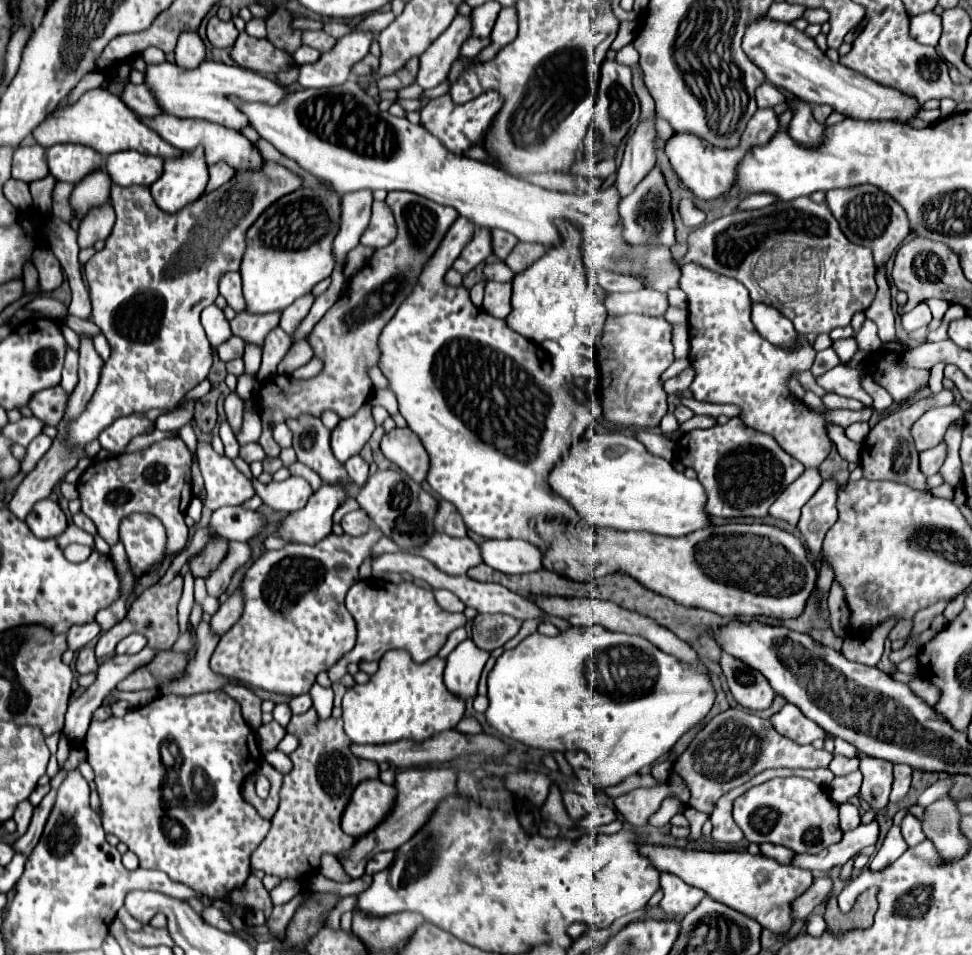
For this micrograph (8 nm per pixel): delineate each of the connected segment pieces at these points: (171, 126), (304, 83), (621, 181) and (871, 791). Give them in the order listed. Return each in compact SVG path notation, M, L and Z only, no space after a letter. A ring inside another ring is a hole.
M160 114L160 116L154 116L152 120L144 120L144 124L148 124L148 128L158 132L158 136L162 136L168 144L172 144L174 148L178 148L182 152L202 146L204 152L206 152L206 162L208 164L224 160L234 170L256 170L260 166L260 154L258 154L258 150L254 148L252 142L248 142L240 132L232 132L230 128L212 124L208 120L180 120L178 116Z
M352 32L338 40L338 44L320 56L314 64L300 66L298 84L302 88L326 88L326 86L340 86L344 80L350 78L352 64L360 62L370 48L372 42L370 32Z
M654 118L648 122L640 122L636 132L630 136L626 150L624 150L624 160L616 172L616 190L620 198L628 196L640 180L654 168L656 164L656 150L654 150L654 138L656 138L656 128L654 128Z
M862 756L860 758L860 772L864 774L862 782L862 798L872 804L872 812L862 814L864 822L870 822L876 818L876 814L888 804L890 788L892 788L892 762Z

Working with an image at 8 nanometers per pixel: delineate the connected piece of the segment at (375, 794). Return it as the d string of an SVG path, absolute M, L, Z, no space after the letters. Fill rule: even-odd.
M362 780L352 792L352 802L344 808L344 818L340 818L340 826L350 836L358 838L368 834L392 808L396 798L394 786L376 780Z

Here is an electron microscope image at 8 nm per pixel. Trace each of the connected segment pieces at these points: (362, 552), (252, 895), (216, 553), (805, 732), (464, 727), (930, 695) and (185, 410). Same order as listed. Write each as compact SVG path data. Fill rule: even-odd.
M378 528L362 536L330 534L318 544L286 544L280 550L264 552L246 572L244 590L244 612L240 620L220 638L210 668L224 676L234 676L242 682L260 686L264 690L300 696L308 692L316 680L316 674L328 670L342 654L350 652L356 642L356 624L344 606L344 596L350 586L358 580L358 568L368 558L370 548L382 536Z
M250 876L244 884L242 890L232 894L234 902L240 906L248 906L254 910L262 910L262 912L270 912L272 910L272 900L270 900L270 892L264 888L262 880L258 876Z
M210 538L208 546L202 550L202 554L190 560L192 574L200 576L200 578L206 578L222 562L226 552L228 552L228 540L226 538L218 538L218 540Z
M786 704L776 716L770 718L770 722L774 724L774 728L780 734L796 740L798 744L812 744L814 740L834 738L834 736L828 736L826 732L822 732L822 728L816 722L808 720L800 712L800 708L796 708L794 704Z
M464 716L460 720L460 724L456 726L456 730L464 732L464 734L478 734L478 732L482 732L482 724L472 716Z
M916 678L909 683L909 687L914 694L922 698L930 706L934 706L934 704L940 700L939 690L925 678Z
M184 400L174 412L160 414L160 416L156 418L154 426L156 426L158 430L178 430L178 428L186 426L188 422L192 422L194 404L196 404L196 400Z

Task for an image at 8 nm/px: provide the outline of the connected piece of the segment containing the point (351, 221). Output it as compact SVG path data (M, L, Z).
M360 190L360 192L348 192L342 196L342 224L340 232L334 240L334 256L336 262L342 262L342 258L358 246L360 236L368 228L370 210L372 210L372 190Z

